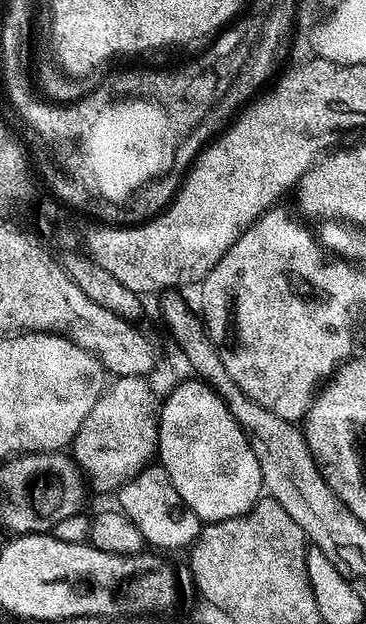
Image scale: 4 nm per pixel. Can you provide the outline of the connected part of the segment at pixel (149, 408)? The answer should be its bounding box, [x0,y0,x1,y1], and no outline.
[71,376,159,493]

